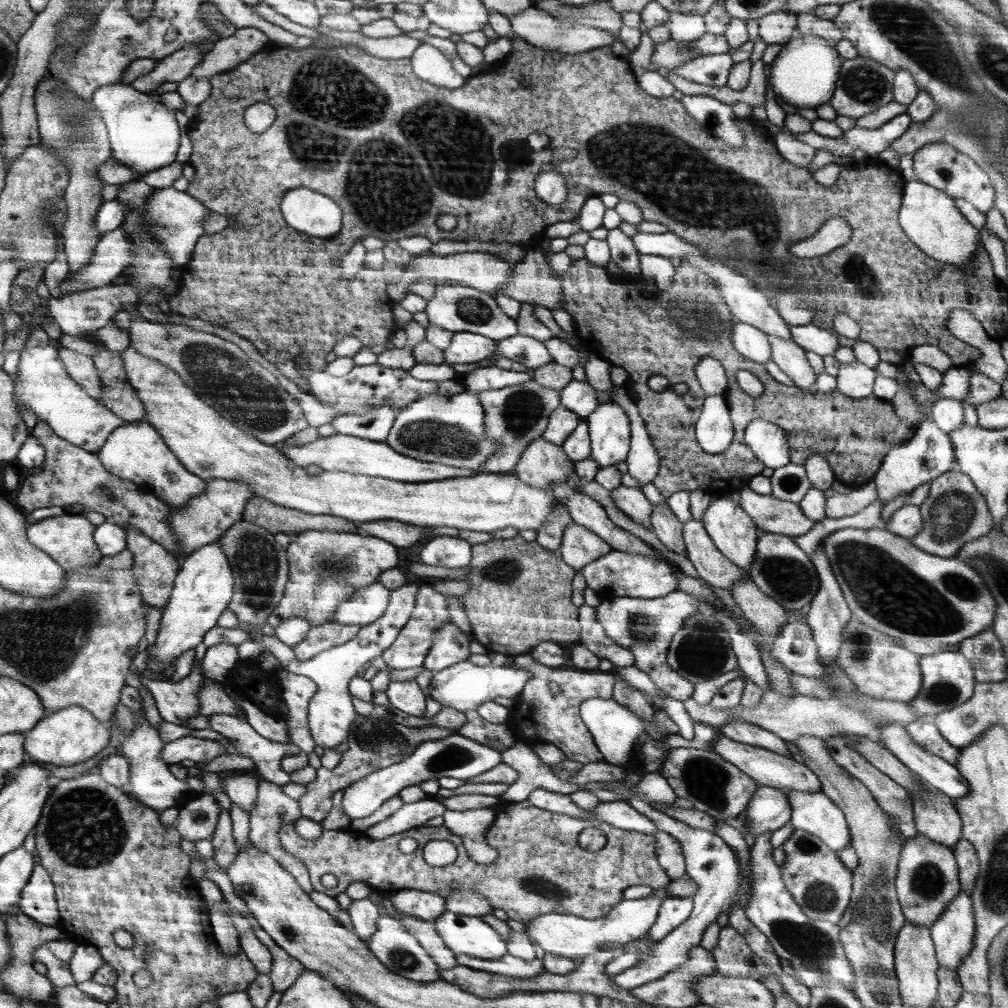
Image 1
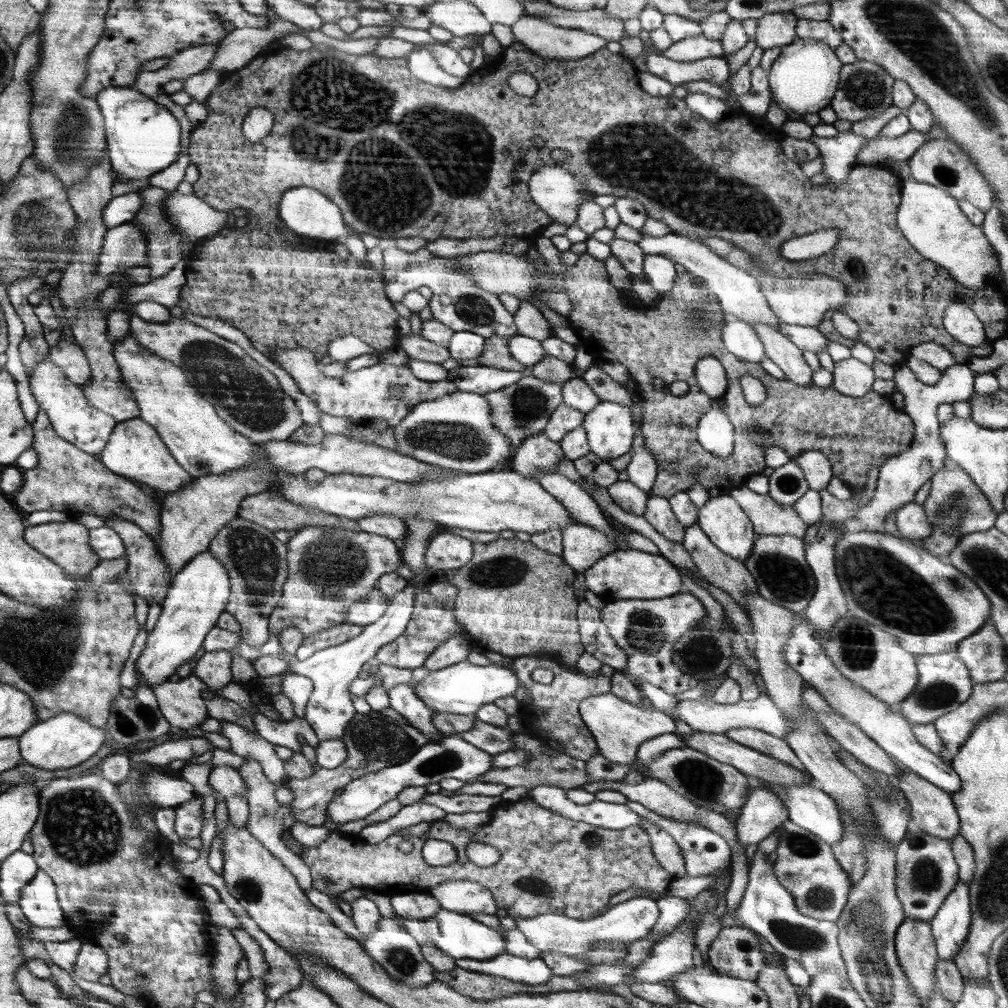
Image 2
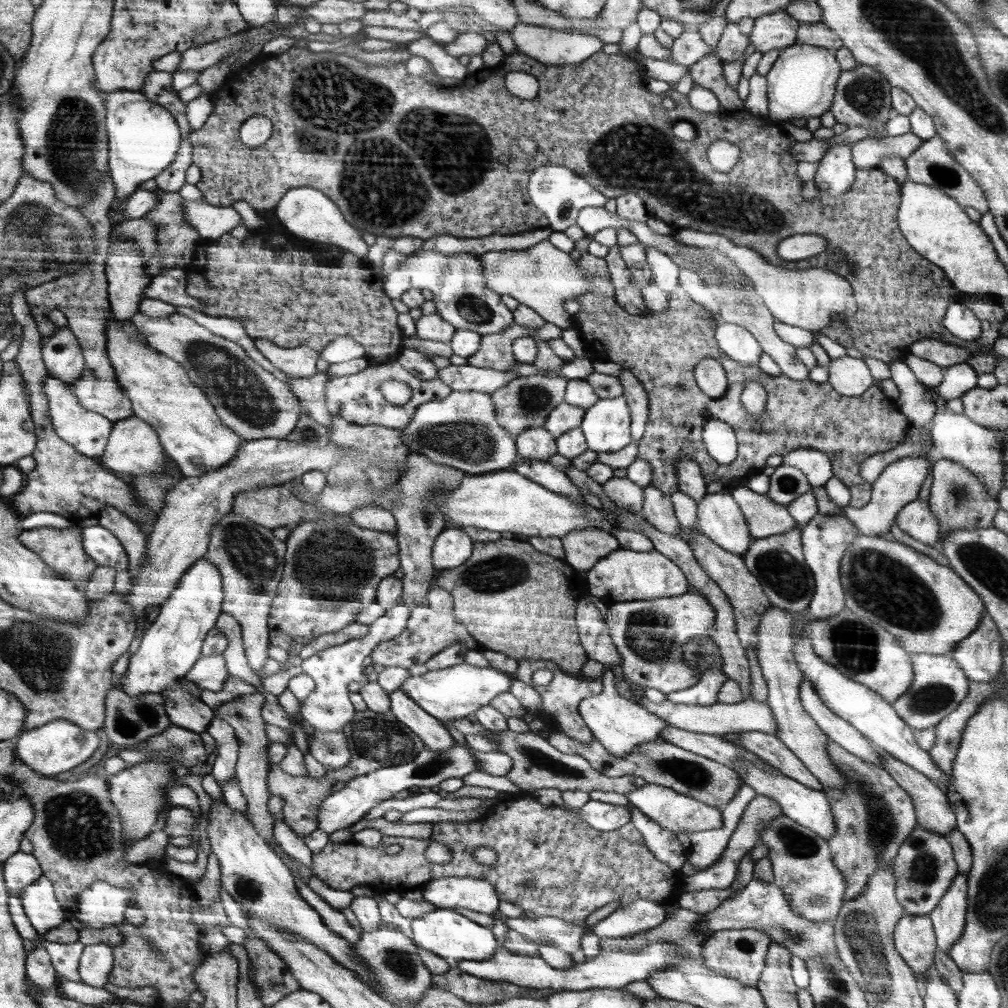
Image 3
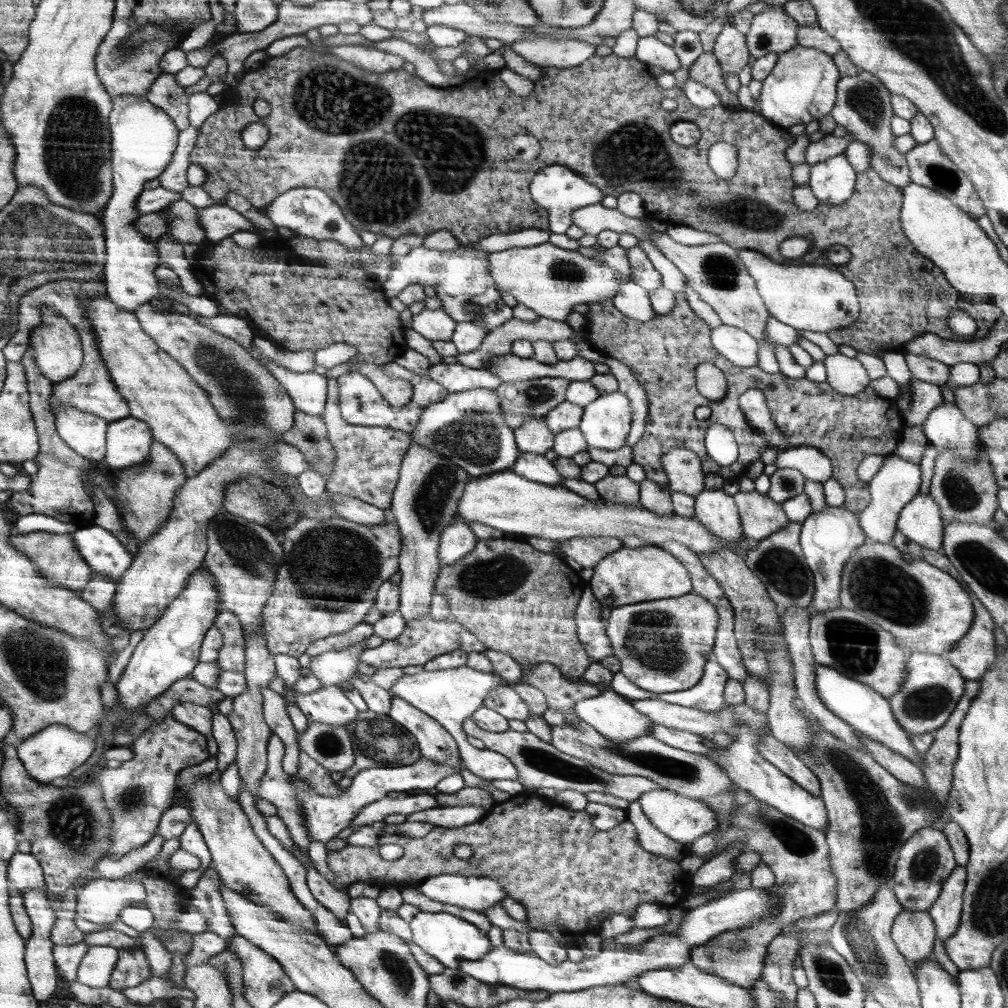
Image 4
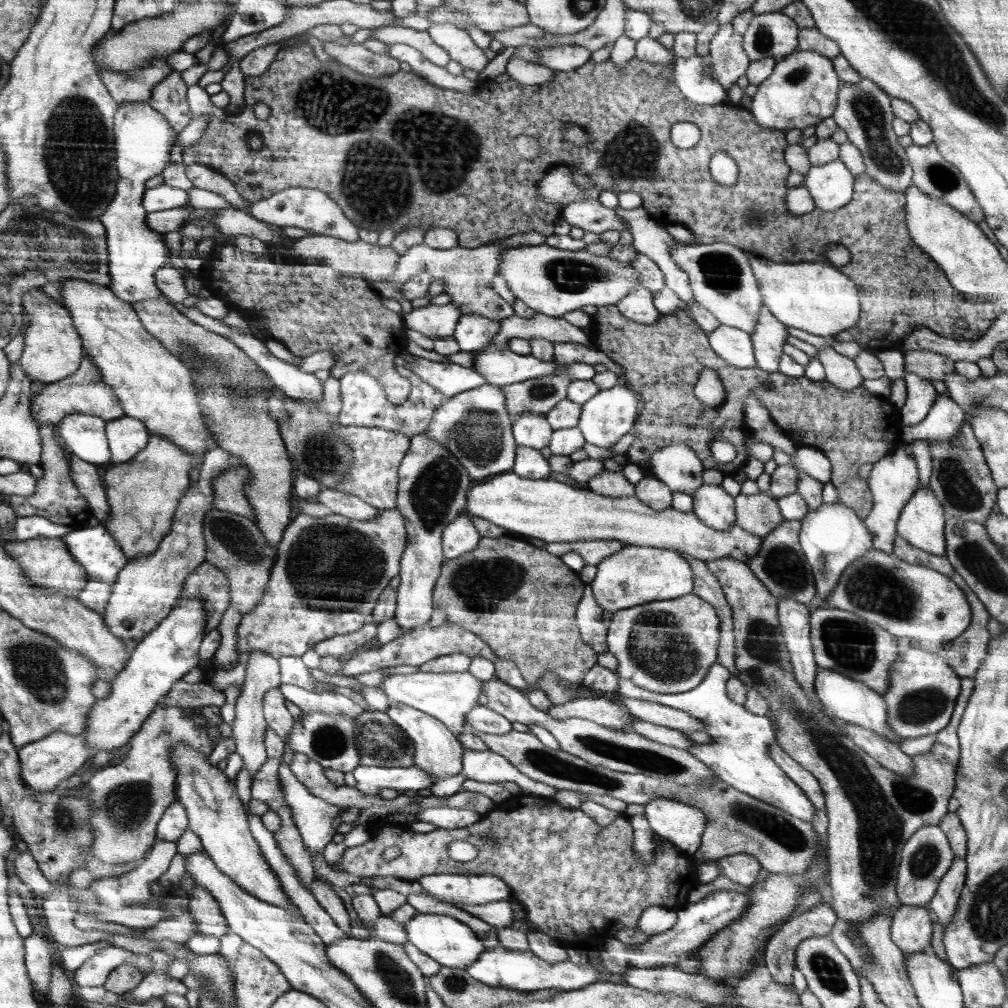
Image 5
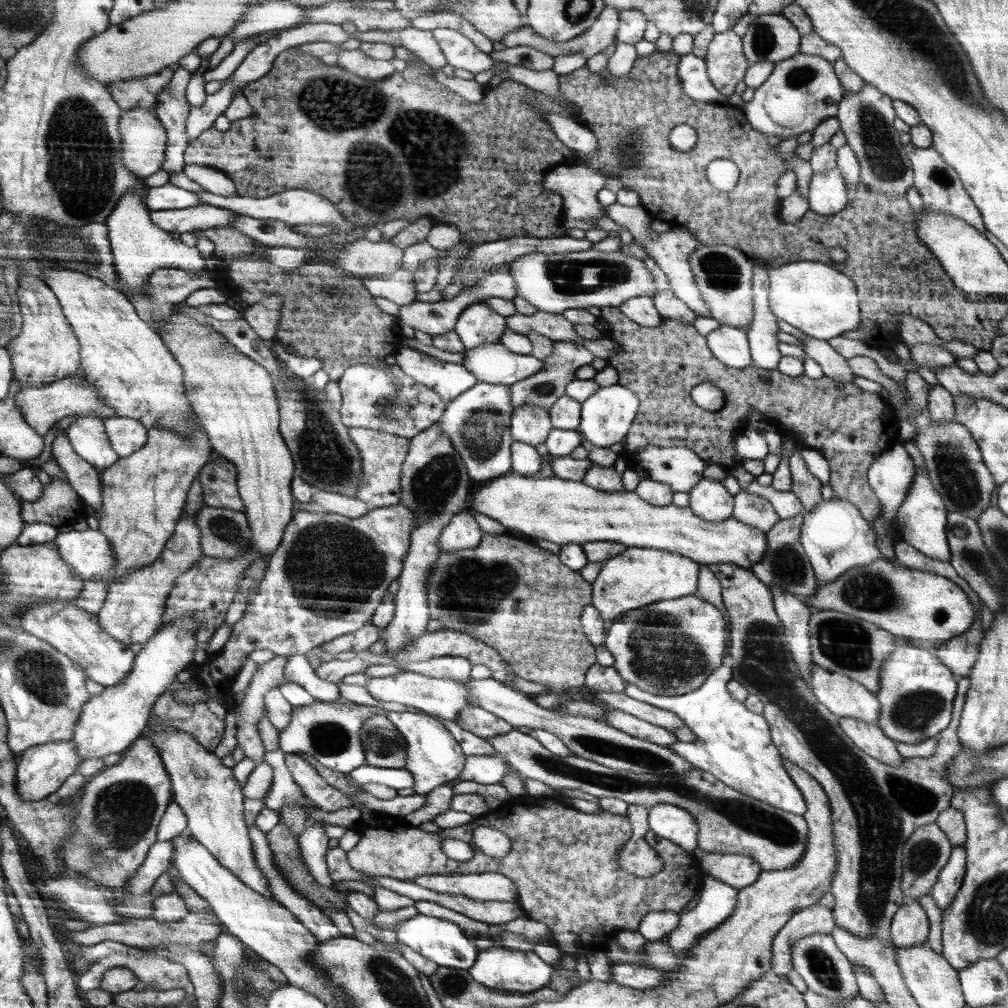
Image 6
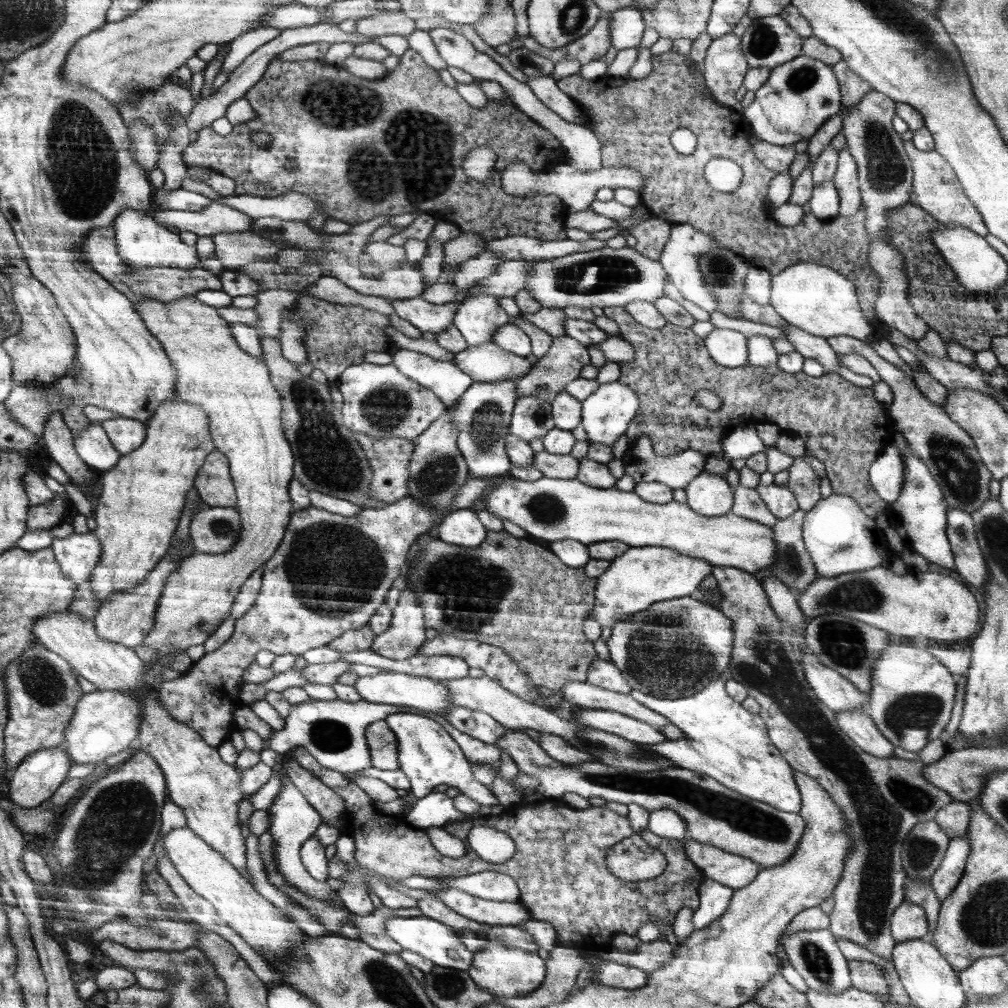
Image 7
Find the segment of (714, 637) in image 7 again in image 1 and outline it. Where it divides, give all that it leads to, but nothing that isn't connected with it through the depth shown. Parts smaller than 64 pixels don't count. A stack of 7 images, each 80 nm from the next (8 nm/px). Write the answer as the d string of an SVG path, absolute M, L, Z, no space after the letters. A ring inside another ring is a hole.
M677 590L670 595L654 599L621 597L606 600L600 602L595 609L606 636L621 648L630 653L634 652L633 666L646 673L654 685L669 697L684 702L693 696L695 686L669 668L668 655L673 636L685 626L686 619L698 612L699 604L694 596Z

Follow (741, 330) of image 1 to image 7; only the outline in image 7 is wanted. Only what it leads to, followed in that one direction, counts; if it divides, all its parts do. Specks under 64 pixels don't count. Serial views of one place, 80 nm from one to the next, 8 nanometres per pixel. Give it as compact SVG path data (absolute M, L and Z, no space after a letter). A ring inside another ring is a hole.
M716 328L706 336L705 347L718 364L736 368L748 362L747 339L741 332Z

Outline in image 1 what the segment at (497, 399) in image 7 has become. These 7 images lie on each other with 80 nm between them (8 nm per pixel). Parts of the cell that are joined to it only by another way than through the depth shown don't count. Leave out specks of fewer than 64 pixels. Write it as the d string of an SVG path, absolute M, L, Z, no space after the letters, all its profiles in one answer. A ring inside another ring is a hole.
M465 390L457 395L440 396L431 394L422 396L408 407L404 407L396 416L389 435L384 440L399 453L414 457L416 460L448 464L456 468L472 468L479 470L491 455L499 451L499 444L491 441L485 433L485 407L476 393Z

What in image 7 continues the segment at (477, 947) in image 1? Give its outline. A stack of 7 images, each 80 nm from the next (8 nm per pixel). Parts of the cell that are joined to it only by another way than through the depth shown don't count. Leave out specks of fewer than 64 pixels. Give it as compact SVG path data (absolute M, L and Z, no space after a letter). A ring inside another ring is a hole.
M424 915L418 918L389 918L385 922L384 934L392 937L403 949L418 953L438 966L467 971L473 961L474 952L468 951L458 940L457 929Z

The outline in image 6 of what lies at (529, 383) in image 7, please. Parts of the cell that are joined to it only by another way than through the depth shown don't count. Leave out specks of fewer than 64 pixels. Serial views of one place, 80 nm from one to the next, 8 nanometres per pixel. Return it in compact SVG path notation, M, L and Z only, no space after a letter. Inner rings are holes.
M553 341L553 351L548 358L543 360L543 368L536 371L536 374L517 380L509 385L511 403L514 410L523 404L531 404L549 410L561 396L565 395L566 387L577 378L577 371L581 366L593 362L594 356L585 346L574 341Z

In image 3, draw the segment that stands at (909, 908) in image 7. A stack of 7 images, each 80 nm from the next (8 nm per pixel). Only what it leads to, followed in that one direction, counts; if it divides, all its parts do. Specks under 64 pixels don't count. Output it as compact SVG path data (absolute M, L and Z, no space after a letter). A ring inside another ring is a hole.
M905 914L893 932L893 941L900 956L917 978L920 996L926 996L925 972L933 966L937 942L929 915Z

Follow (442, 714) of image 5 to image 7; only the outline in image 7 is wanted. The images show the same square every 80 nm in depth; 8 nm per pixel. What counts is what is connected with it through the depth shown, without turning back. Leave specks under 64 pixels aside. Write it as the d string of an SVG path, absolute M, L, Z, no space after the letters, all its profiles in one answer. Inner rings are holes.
M386 671L372 676L358 677L353 686L354 690L360 694L361 699L366 702L403 705L438 714L443 714L444 711L454 707L449 701L449 690L447 690L447 686L442 684L441 681L428 677Z

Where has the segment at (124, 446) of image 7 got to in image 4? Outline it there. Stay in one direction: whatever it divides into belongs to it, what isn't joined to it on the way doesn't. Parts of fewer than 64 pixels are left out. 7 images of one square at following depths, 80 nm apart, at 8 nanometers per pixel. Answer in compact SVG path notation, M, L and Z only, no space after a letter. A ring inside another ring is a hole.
M132 416L109 423L104 466L125 469L145 463L153 446L153 431L146 421Z

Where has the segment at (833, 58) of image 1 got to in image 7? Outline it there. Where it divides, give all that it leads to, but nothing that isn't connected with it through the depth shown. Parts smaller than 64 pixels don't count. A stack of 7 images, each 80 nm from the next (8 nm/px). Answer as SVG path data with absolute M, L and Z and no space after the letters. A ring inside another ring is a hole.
M808 56L798 57L771 70L766 83L756 90L754 101L743 109L743 118L760 140L784 146L810 139L832 116L841 113L840 84L830 65Z

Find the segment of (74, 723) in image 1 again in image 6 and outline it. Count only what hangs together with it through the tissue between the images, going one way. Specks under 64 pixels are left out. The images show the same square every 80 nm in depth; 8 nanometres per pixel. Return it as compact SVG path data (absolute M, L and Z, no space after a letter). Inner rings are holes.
M73 739L59 740L58 742L49 742L48 744L39 744L32 748L27 748L23 754L18 757L17 761L17 792L21 794L22 801L36 802L46 799L58 790L66 778L75 773L76 767L84 760L78 753L76 744Z

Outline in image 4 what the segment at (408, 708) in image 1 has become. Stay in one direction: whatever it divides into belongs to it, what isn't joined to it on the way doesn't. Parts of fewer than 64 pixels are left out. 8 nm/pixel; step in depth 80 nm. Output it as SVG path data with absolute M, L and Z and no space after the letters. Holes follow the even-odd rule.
M394 696L391 702L390 710L387 712L390 718L393 718L398 724L408 729L408 732L416 739L419 746L421 758L427 758L432 762L443 764L444 766L451 766L454 771L460 773L464 778L465 787L479 787L485 783L491 783L494 788L504 790L512 796L522 795L525 790L523 784L516 780L486 780L472 774L470 770L462 768L463 762L460 760L460 748L458 748L457 740L454 736L444 727L444 725L437 721L434 717L431 717L429 713L422 712L421 709L416 708L413 704L406 702L403 698Z

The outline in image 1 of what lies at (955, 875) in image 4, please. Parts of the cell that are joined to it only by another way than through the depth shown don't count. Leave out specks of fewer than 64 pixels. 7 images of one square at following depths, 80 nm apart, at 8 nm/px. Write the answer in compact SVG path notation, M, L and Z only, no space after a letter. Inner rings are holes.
M960 891L929 928L940 967L952 969L957 974L958 965L973 947L975 928L970 895Z

